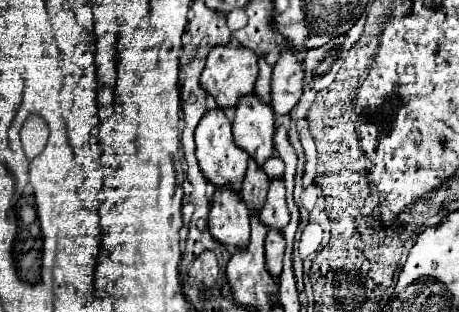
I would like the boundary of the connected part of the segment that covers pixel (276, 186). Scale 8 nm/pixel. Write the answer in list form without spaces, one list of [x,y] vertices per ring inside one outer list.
[[[276,177],[270,181],[268,197],[260,211],[260,219],[262,219],[262,223],[266,223],[268,227],[278,229],[278,231],[282,231],[288,225],[290,211],[286,207],[286,187],[282,183],[282,177]]]

